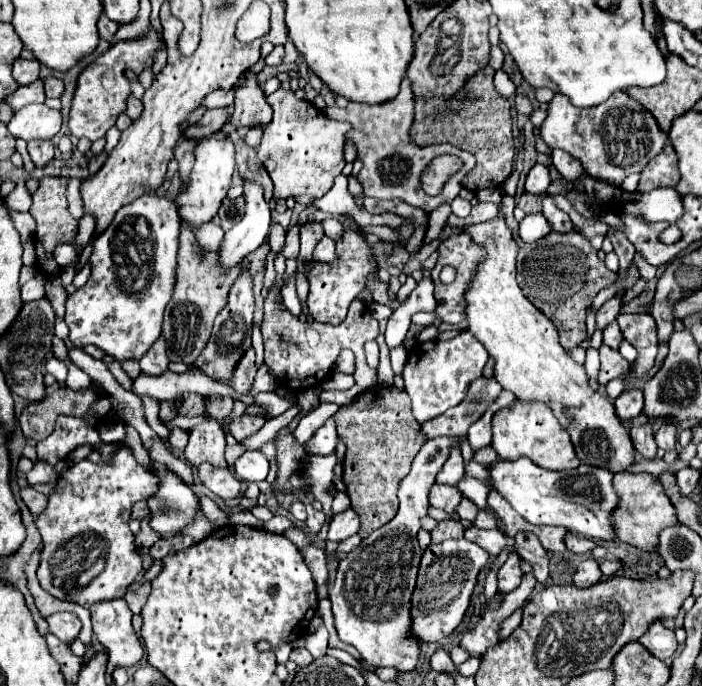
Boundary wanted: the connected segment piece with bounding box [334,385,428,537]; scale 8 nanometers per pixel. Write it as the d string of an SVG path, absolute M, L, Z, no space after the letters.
M372 385L362 395L358 401L352 401L348 405L342 405L340 411L334 415L338 421L338 435L346 443L346 457L344 457L344 483L348 487L348 495L352 499L352 509L360 517L360 537L368 537L376 527L386 525L390 519L394 519L396 509L398 509L398 483L408 475L412 459L416 453L422 449L424 441L428 437L420 437L420 423L412 417L410 411L410 401L408 393L404 389L398 389L394 385Z

